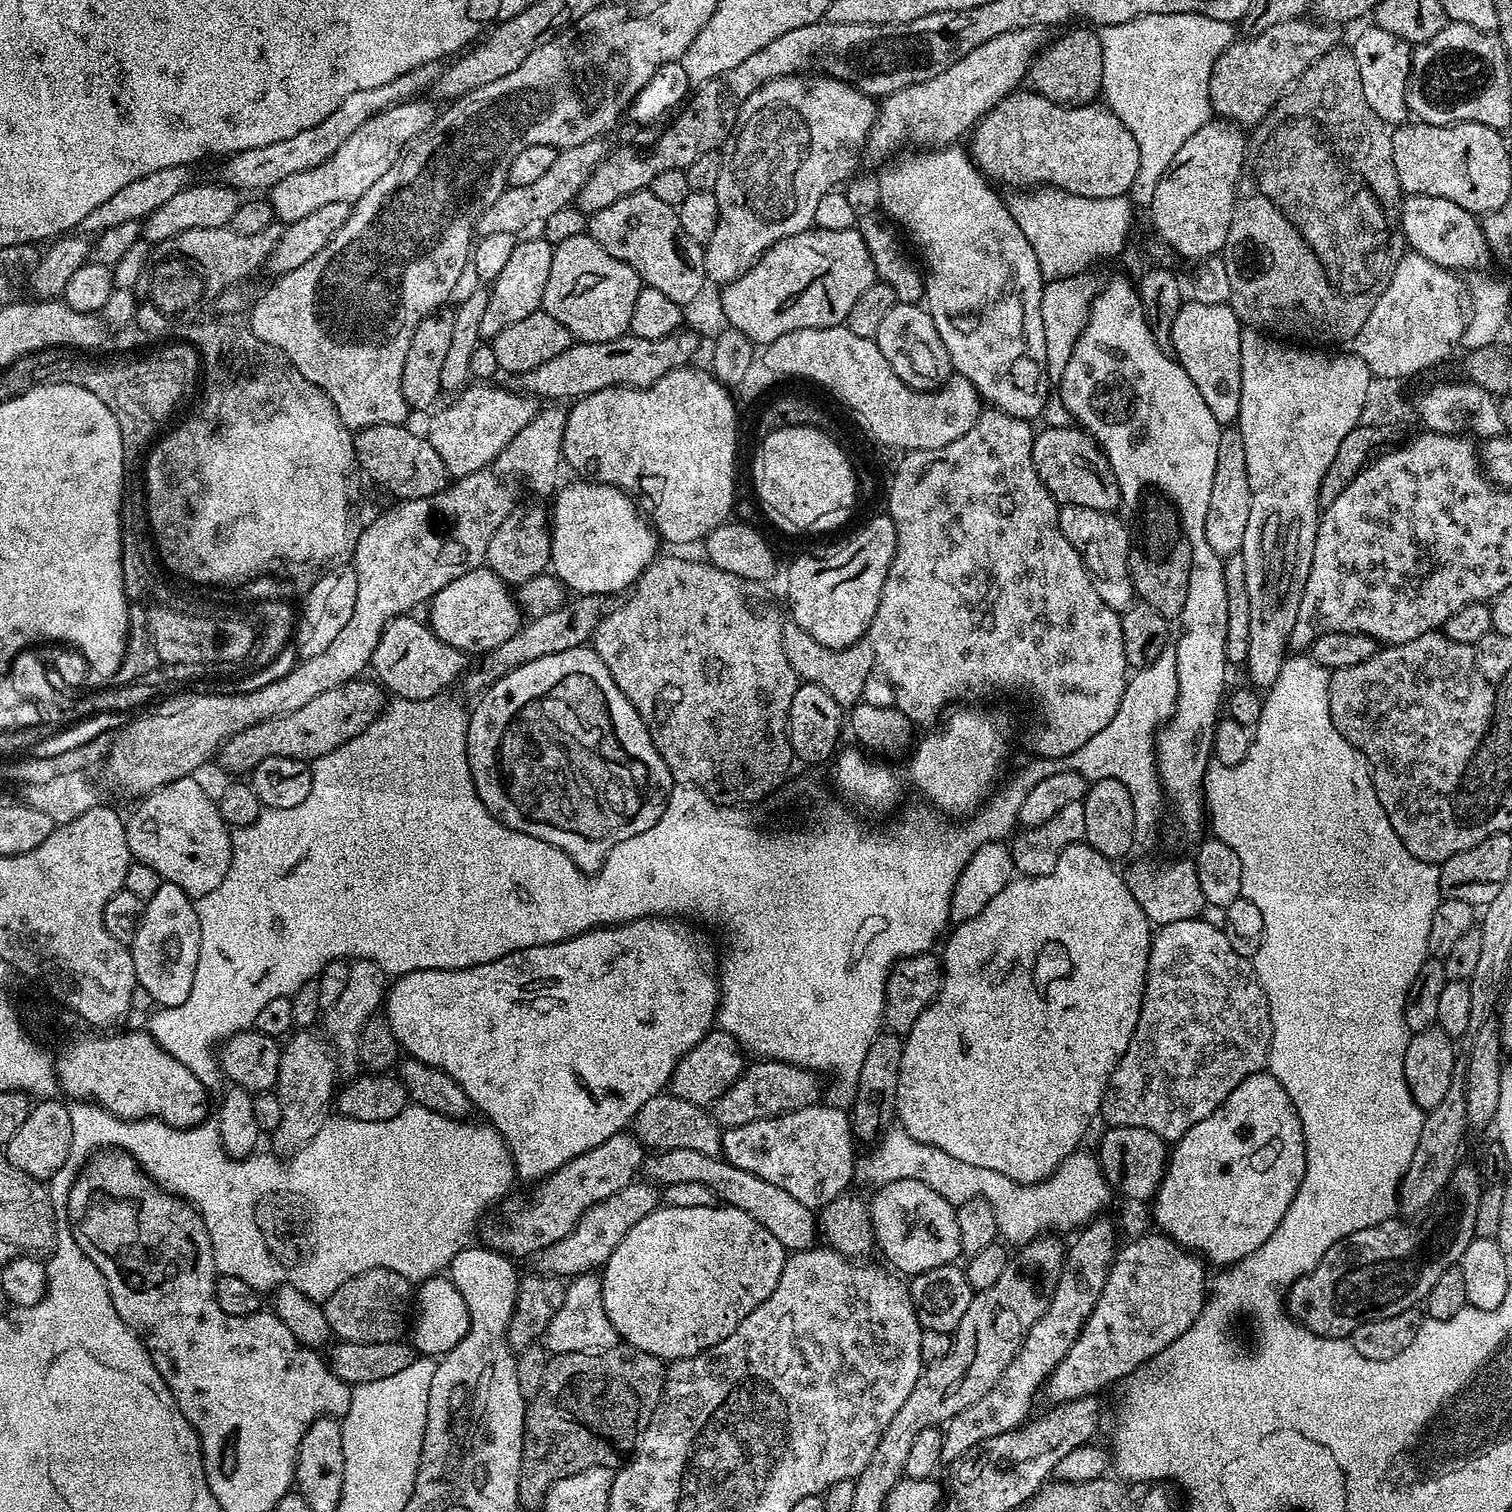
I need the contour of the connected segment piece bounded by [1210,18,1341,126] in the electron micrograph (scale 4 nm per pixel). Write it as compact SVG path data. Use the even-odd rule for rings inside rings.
M1308 19L1278 22L1262 30L1262 34L1229 44L1210 74L1210 102L1217 117L1236 126L1259 124L1311 64L1341 43L1333 25Z

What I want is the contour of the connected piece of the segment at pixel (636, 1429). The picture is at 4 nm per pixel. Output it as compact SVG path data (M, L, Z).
M623 1342L604 1352L562 1352L553 1355L546 1366L546 1378L542 1378L542 1390L531 1396L524 1409L524 1445L518 1486L521 1509L539 1509L555 1480L578 1474L587 1468L615 1469L626 1454L635 1449L644 1425L654 1414L664 1389L665 1371L665 1361Z

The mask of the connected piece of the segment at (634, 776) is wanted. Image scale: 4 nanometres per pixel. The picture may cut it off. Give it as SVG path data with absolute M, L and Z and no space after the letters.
M581 646L562 650L562 654L550 654L546 658L538 658L534 662L526 662L512 669L493 684L479 697L476 709L471 709L468 718L468 761L470 774L474 778L476 796L506 826L518 830L522 834L530 834L530 838L542 838L542 842L550 842L550 846L558 846L582 871L589 874L600 871L608 851L618 842L626 842L626 838L634 838L634 834L642 834L642 830L650 830L658 818L666 815L668 796L672 793L674 781L666 762L662 762L662 754L654 746L638 710L618 690L614 678L610 678L610 670L606 670L606 662L598 658L591 647Z

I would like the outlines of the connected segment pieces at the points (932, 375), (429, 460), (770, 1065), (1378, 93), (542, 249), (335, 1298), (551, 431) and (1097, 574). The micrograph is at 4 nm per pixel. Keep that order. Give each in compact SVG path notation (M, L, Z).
M898 302L890 314L886 314L882 326L878 326L874 339L878 350L882 350L882 358L890 362L890 370L894 370L894 374L898 374L906 386L917 388L919 392L937 389L953 375L952 359L942 338L938 338L938 326L934 326L927 307Z
M379 424L359 429L352 445L359 471L386 491L393 492L397 501L433 496L449 483L448 465L438 458L432 443L423 435L415 436L404 424Z
M760 1058L757 1064L749 1063L744 1073L735 1080L710 1106L712 1116L721 1129L746 1126L766 1118L781 1116L799 1108L807 1108L821 1099L817 1073L811 1068L799 1068L781 1060Z
M1369 26L1365 32L1358 33L1356 41L1350 44L1354 62L1358 62L1358 74L1362 74L1362 91L1366 94L1366 102L1370 102L1370 110L1374 110L1374 114L1378 114L1378 118L1382 118L1389 126L1399 126L1410 116L1406 102L1406 86L1412 69L1412 49L1413 45L1398 38L1398 34L1390 34L1390 30L1382 30L1375 26Z
M544 238L521 239L517 242L506 261L506 267L502 269L502 274L498 274L498 278L491 281L487 289L486 310L482 313L482 322L478 325L481 337L497 336L502 330L506 330L506 326L514 326L514 322L522 322L522 318L541 311L543 290L546 288L546 280L550 273L552 251L553 245Z
M375 1268L342 1282L342 1286L338 1286L338 1290L323 1301L322 1307L333 1337L359 1344L373 1344L394 1342L403 1337L404 1323L409 1323L413 1300L413 1281L402 1278L402 1274L394 1274L394 1270Z
M564 406L546 407L550 408L541 407L536 417L525 428L518 430L518 434L514 434L510 446L506 446L506 450L502 450L502 454L496 456L494 465L497 476L501 478L517 476L532 492L550 491L551 493L557 487L556 471L562 468L564 427L568 421L568 408Z
M1066 504L1060 508L1062 534L1066 534L1074 550L1078 550L1082 562L1092 575L1092 581L1102 602L1106 602L1106 606L1110 606L1116 612L1123 613L1125 608L1134 603L1134 593L1128 569L1130 541L1128 541L1128 532L1118 517L1119 515L1111 512L1090 510L1086 506Z

